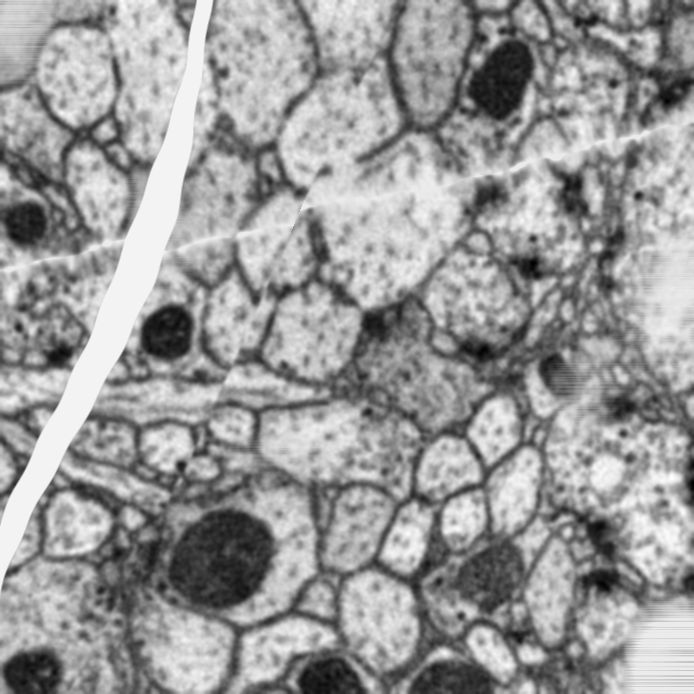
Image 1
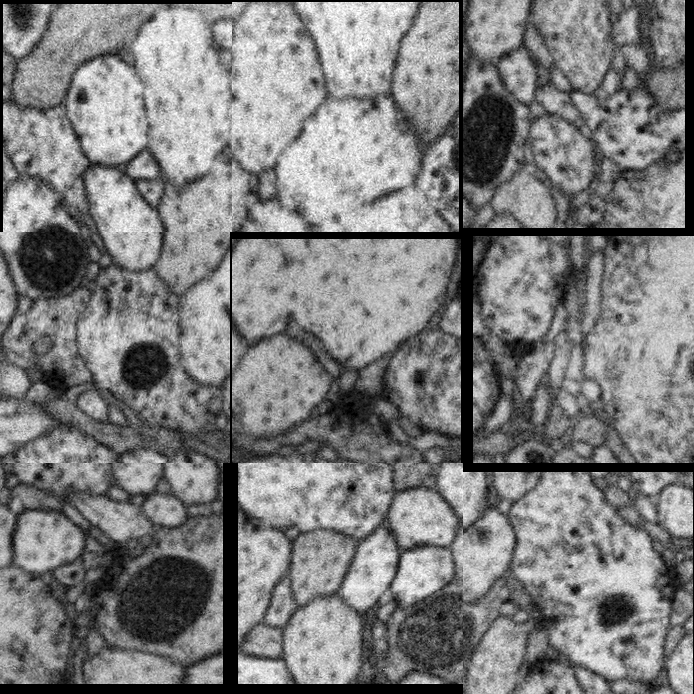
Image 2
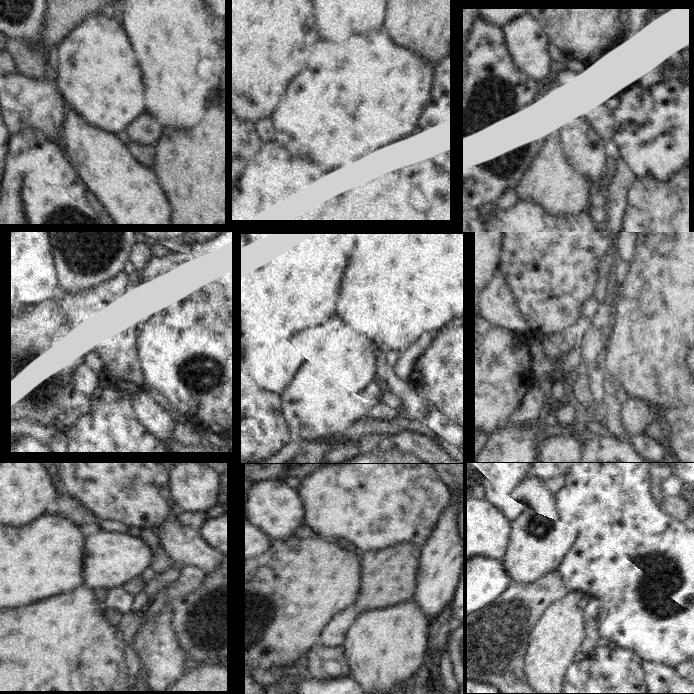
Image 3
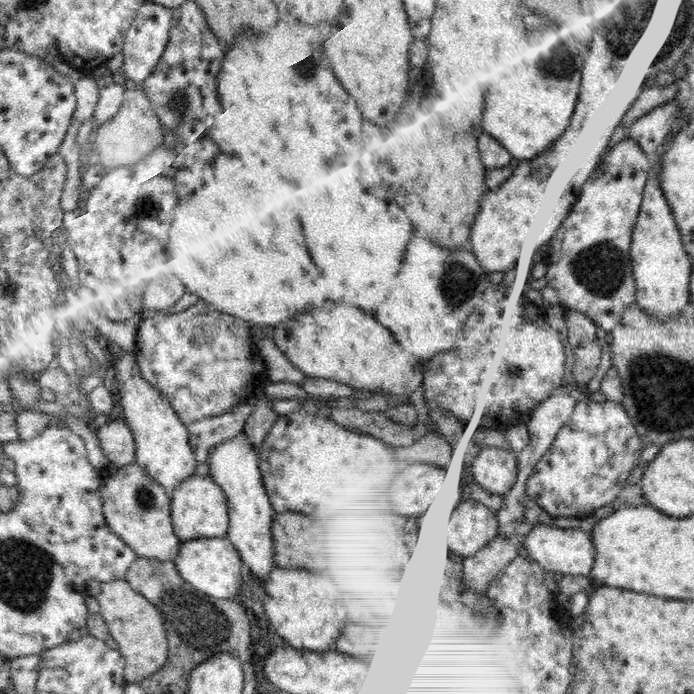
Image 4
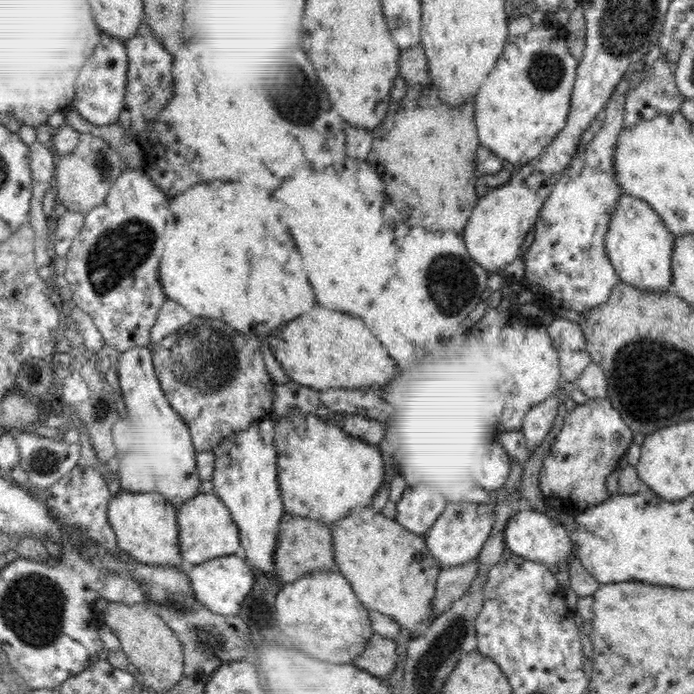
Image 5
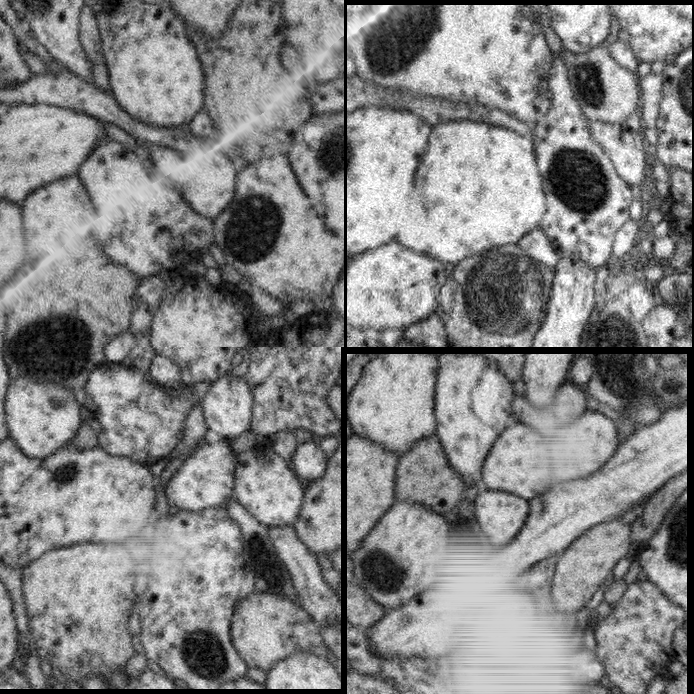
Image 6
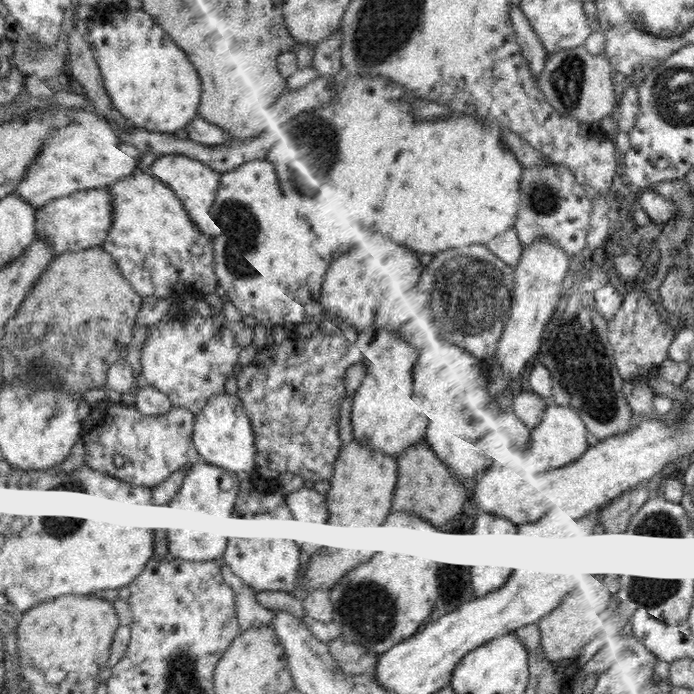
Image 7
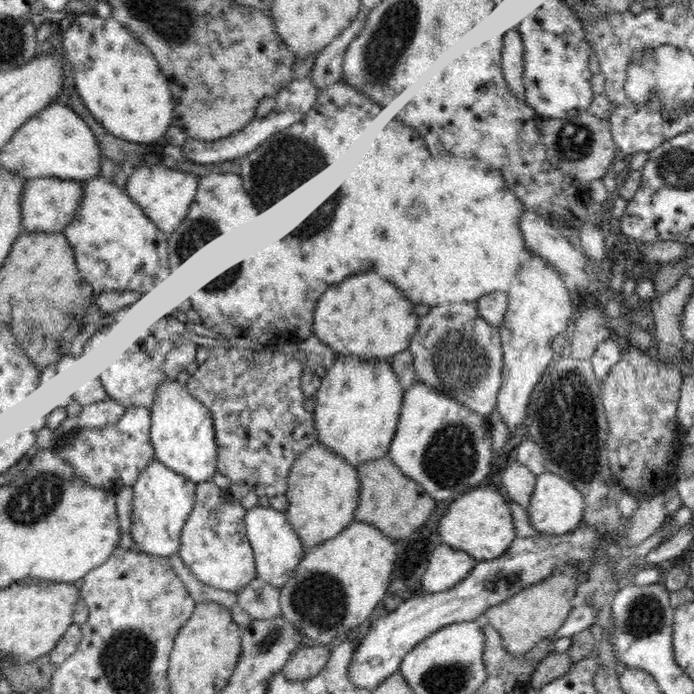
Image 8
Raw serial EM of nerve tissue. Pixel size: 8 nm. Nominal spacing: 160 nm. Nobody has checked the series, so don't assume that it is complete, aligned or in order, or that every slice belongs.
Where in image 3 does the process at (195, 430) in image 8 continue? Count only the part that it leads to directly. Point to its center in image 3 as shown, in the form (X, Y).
(194, 485)

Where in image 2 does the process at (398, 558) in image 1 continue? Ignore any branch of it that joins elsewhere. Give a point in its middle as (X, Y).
(376, 564)

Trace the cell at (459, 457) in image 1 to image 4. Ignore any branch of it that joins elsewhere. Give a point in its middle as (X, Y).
(198, 509)

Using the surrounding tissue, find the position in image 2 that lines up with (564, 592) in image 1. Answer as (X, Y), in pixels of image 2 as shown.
(508, 679)

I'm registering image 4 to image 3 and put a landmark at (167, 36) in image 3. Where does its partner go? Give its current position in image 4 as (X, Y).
(481, 56)

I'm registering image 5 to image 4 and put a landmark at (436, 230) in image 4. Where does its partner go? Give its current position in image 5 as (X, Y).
(438, 243)

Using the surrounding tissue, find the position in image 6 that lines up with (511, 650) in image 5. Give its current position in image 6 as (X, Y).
(217, 604)

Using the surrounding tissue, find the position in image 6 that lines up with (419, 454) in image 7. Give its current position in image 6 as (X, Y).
(431, 427)

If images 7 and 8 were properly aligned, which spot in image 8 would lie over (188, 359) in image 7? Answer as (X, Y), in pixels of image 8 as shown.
(141, 373)

